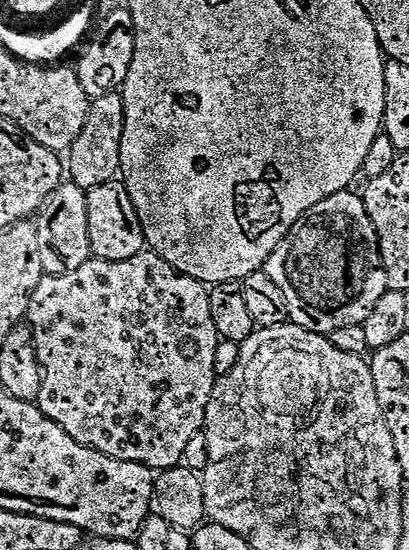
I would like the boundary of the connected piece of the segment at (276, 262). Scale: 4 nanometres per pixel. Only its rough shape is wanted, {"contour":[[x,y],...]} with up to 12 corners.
{"contour":[[335,193],[263,272],[330,335],[390,292],[363,196]]}

